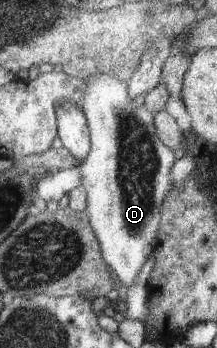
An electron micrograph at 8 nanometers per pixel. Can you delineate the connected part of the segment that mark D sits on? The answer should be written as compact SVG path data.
M95 75L87 80L86 94L81 101L81 110L87 119L93 151L81 166L81 185L87 193L86 213L102 243L102 252L111 271L126 288L133 287L141 275L143 265L152 259L154 246L158 243L162 226L162 209L173 185L171 171L177 163L175 150L167 147L159 137L154 122L154 113L145 105L137 103L126 81L115 81L113 75Z

